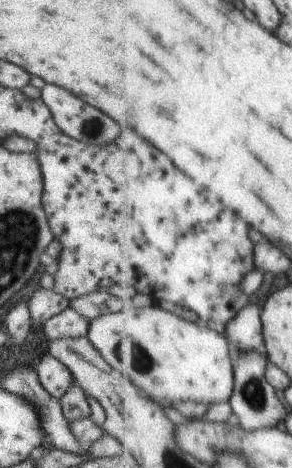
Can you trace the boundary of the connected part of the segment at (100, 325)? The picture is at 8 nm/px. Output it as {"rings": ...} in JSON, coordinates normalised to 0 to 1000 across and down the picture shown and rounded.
{"rings":[[[507,641],[476,645],[445,662],[418,660],[318,677],[305,690],[295,724],[308,737],[384,788],[418,793],[418,801],[438,801],[445,793],[459,818],[479,823],[479,831],[514,848],[589,853],[603,861],[661,857],[719,868],[729,861],[784,859],[805,844],[805,771],[791,731],[767,712],[747,712],[702,686],[664,690],[661,684],[627,682]]]}

